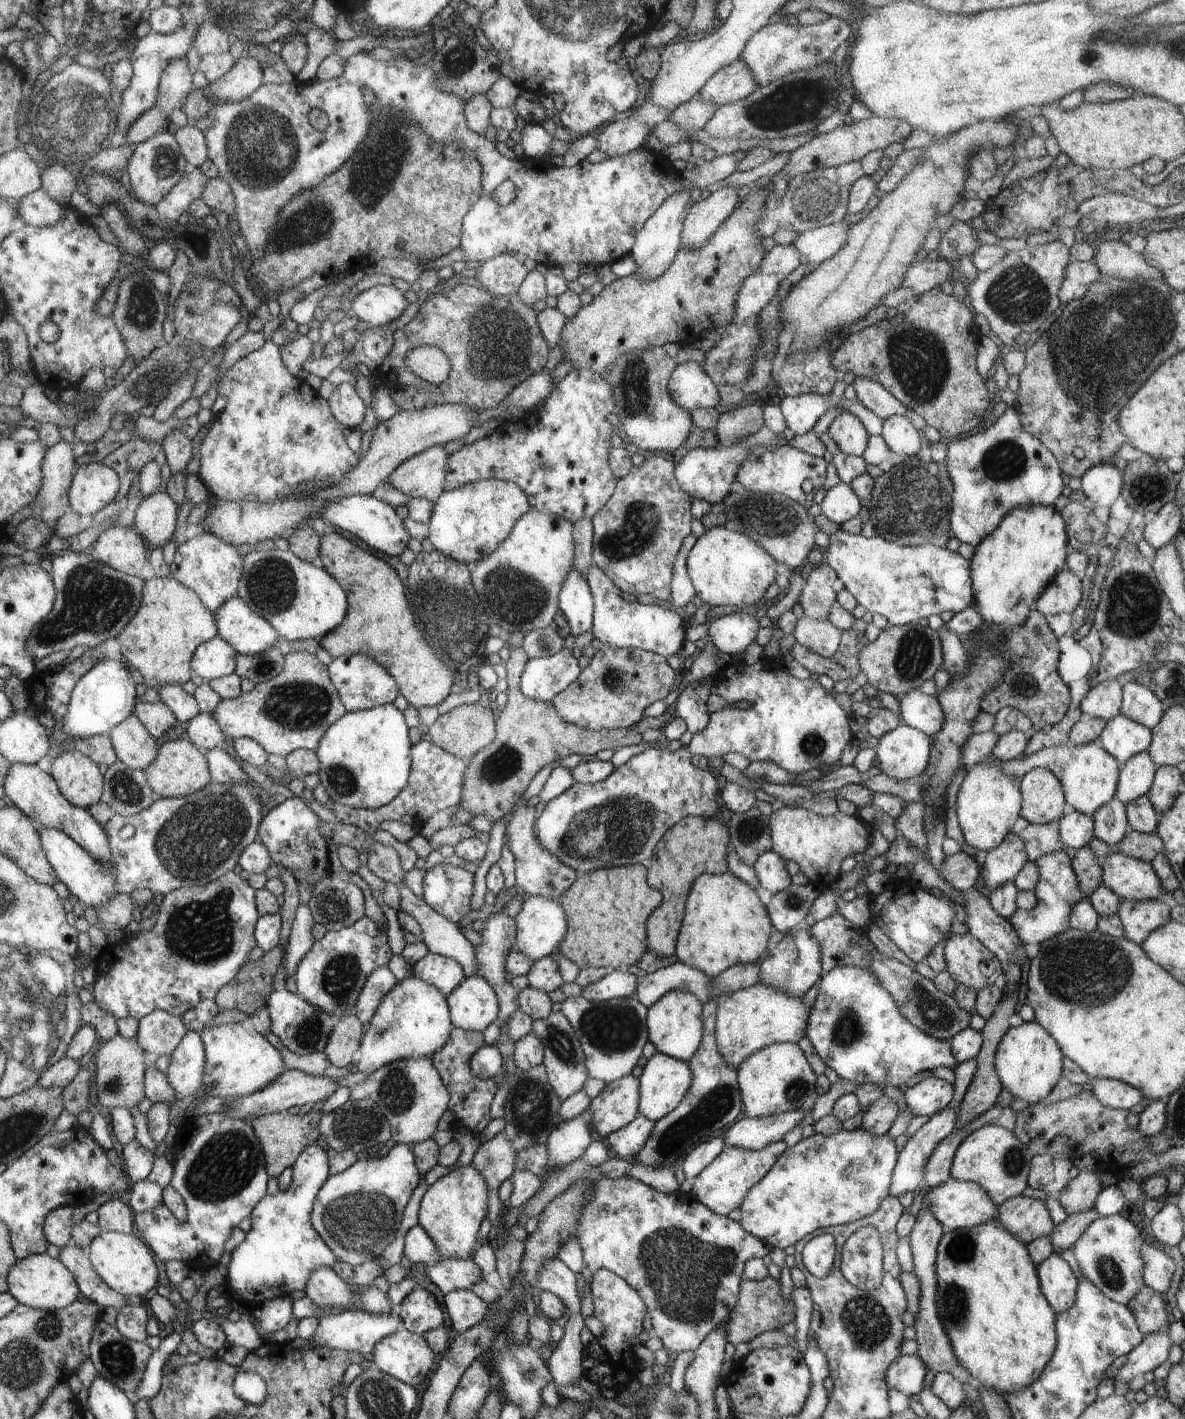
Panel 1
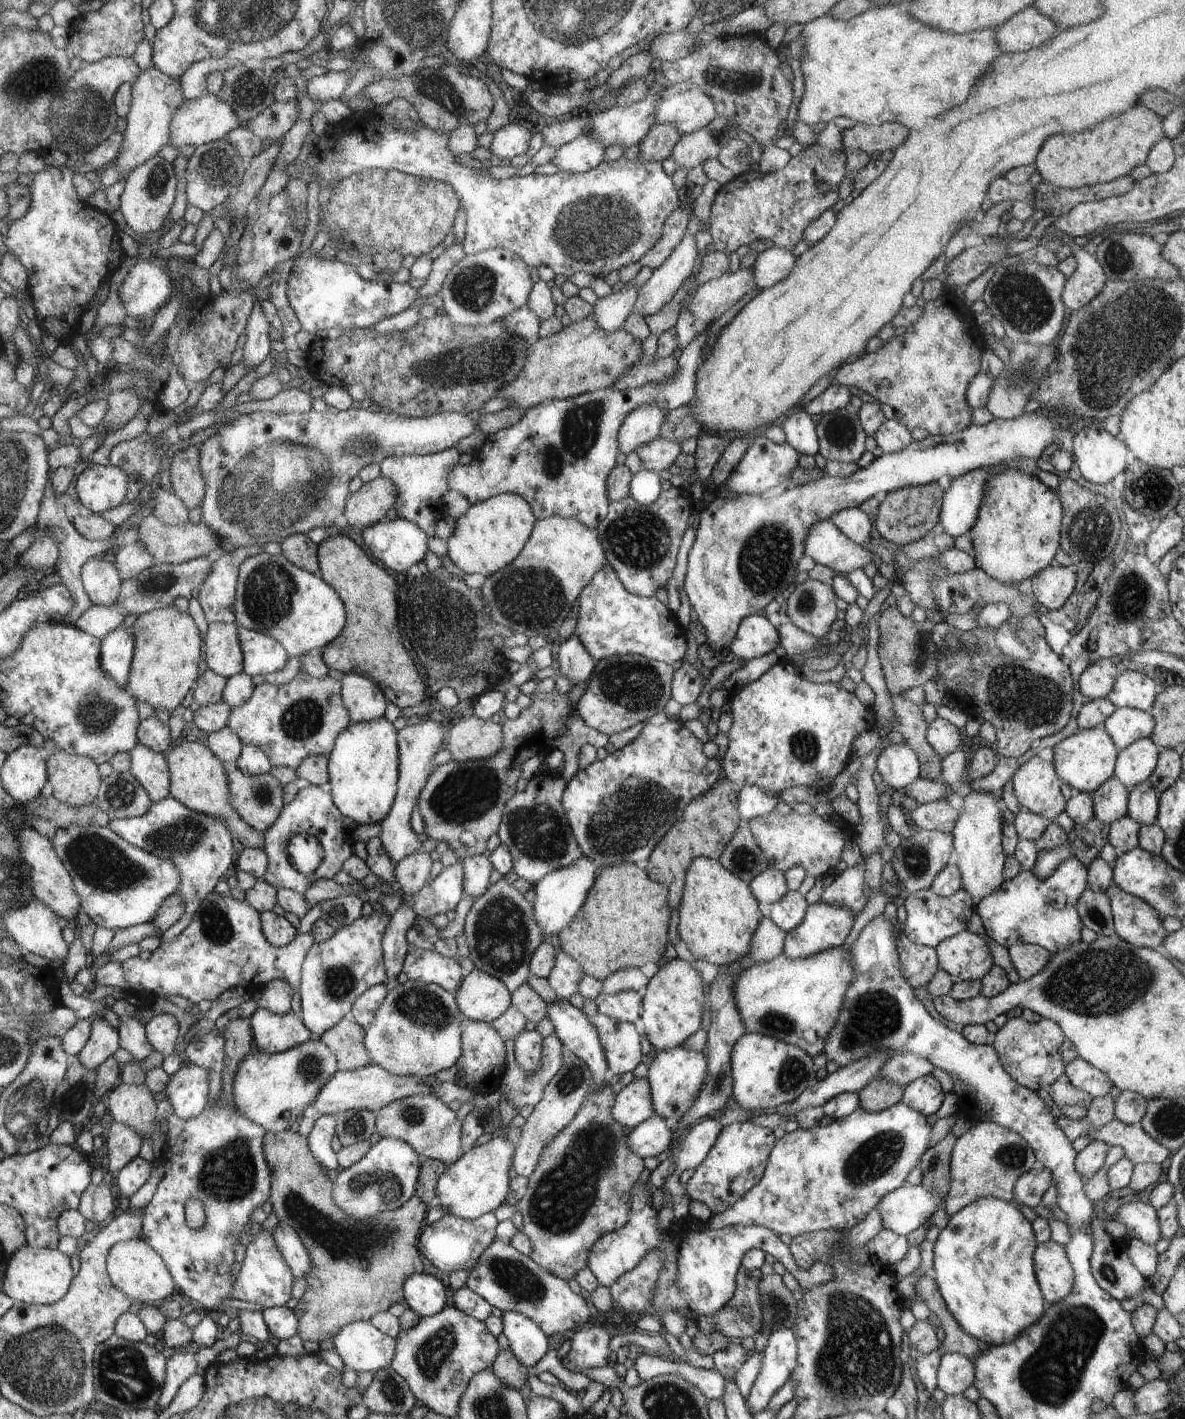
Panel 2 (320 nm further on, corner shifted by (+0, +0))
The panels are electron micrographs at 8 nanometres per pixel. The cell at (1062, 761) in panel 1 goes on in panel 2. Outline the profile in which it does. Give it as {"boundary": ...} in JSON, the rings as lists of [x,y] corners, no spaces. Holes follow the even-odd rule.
{"boundary":[[[1102,728],[1080,729],[1076,734],[1058,742],[1052,749],[1054,750],[1052,764],[1056,774],[1064,784],[1076,788],[1080,793],[1094,792],[1114,775],[1119,750]]]}

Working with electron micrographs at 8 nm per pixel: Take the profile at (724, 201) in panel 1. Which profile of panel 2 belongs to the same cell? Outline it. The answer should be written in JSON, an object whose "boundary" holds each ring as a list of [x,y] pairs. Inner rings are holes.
{"boundary":[[[686,232],[666,262],[640,286],[634,311],[644,317],[660,312],[693,274],[696,258],[701,258],[696,236]]]}

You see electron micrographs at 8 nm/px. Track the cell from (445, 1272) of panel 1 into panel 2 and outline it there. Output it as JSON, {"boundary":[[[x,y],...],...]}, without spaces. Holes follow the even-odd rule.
{"boundary":[[[494,1240],[479,1258],[476,1267],[468,1274],[466,1288],[475,1291],[491,1306],[504,1312],[518,1312],[536,1322],[548,1337],[564,1334],[568,1330],[580,1330],[590,1323],[590,1306],[586,1300],[572,1292],[569,1282],[540,1268],[528,1255],[520,1254],[511,1244]]]}

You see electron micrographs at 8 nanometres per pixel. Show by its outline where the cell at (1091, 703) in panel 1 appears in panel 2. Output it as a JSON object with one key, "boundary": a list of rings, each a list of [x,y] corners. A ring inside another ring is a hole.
{"boundary":[[[1098,660],[1082,672],[1078,690],[1088,700],[1106,698],[1121,674],[1122,672],[1114,666],[1112,660]]]}

